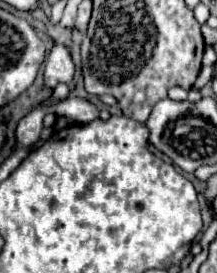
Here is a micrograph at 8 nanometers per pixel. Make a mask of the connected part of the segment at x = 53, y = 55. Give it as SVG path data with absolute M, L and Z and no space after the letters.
M54 44L48 60L46 60L46 68L44 68L44 86L46 88L56 88L60 82L70 84L74 78L74 62L72 56L68 52L68 48L64 44Z

